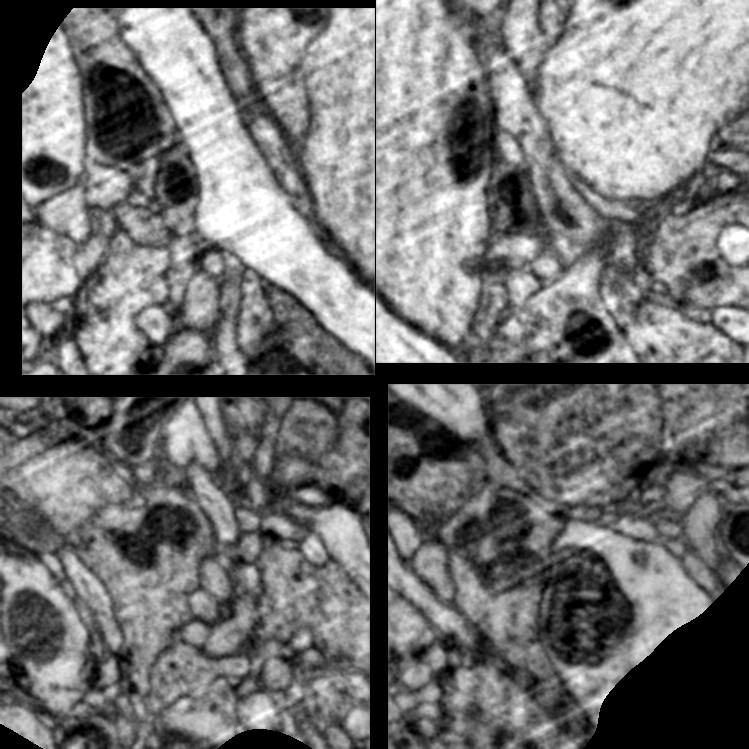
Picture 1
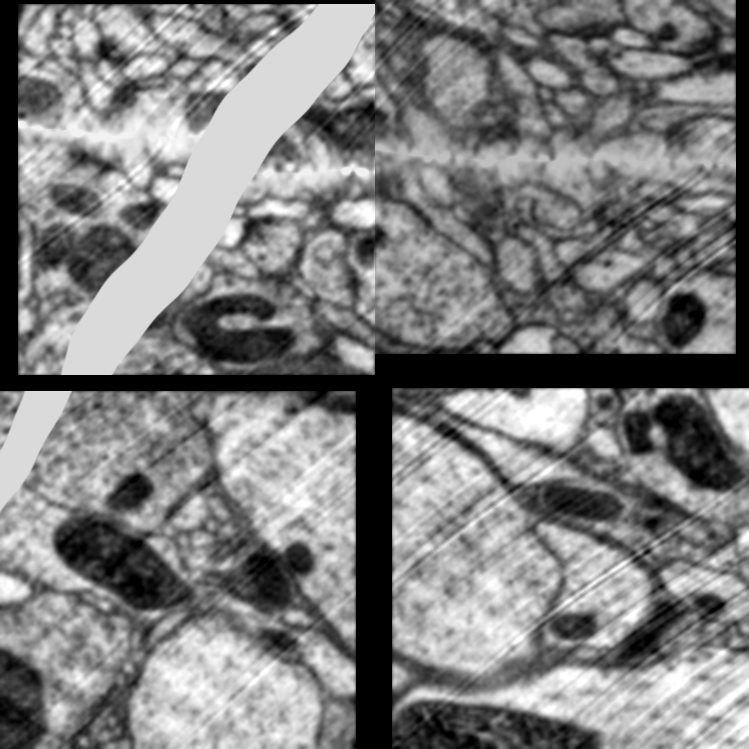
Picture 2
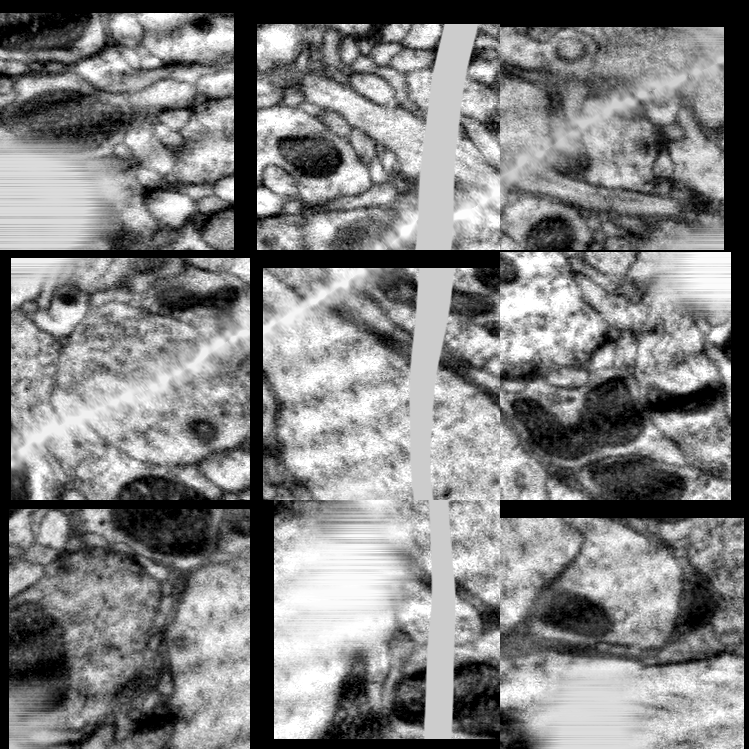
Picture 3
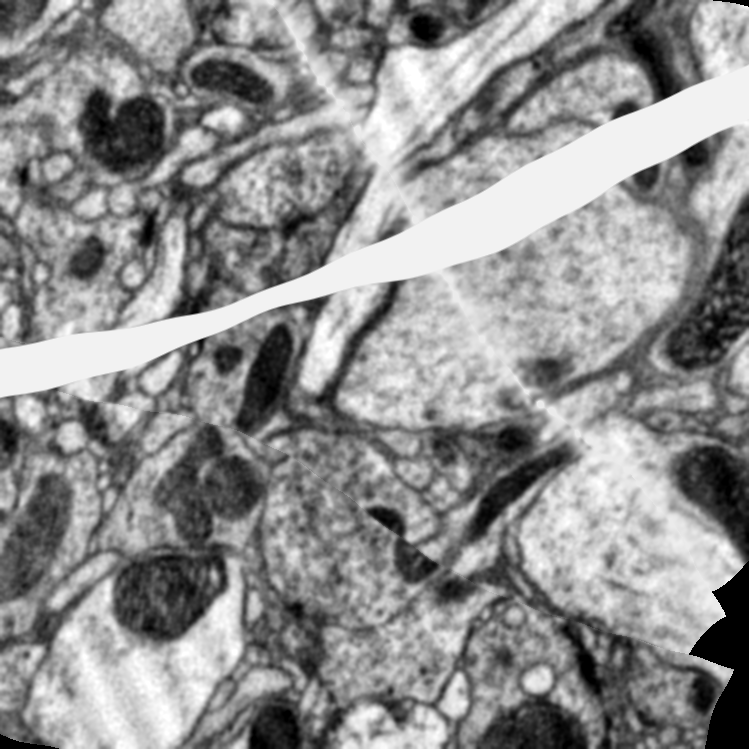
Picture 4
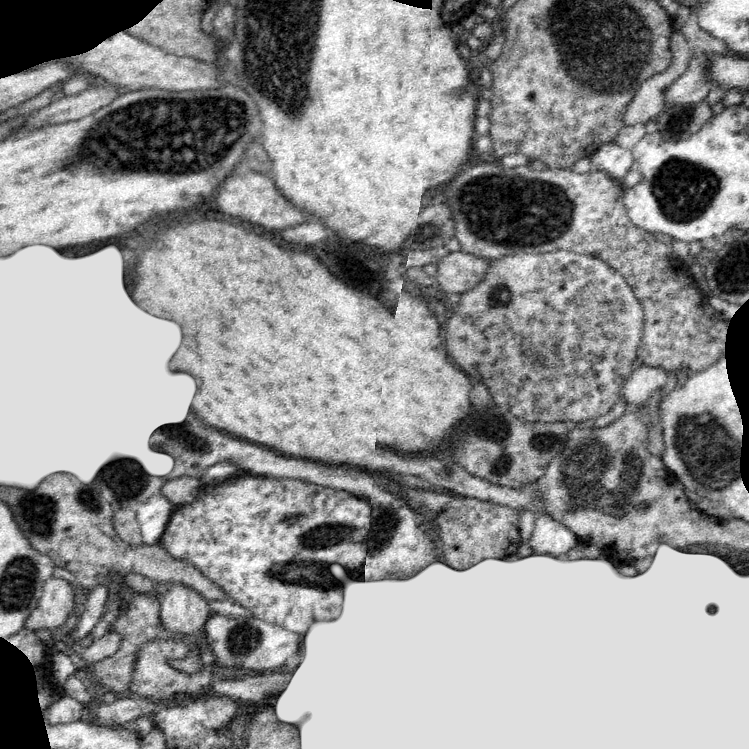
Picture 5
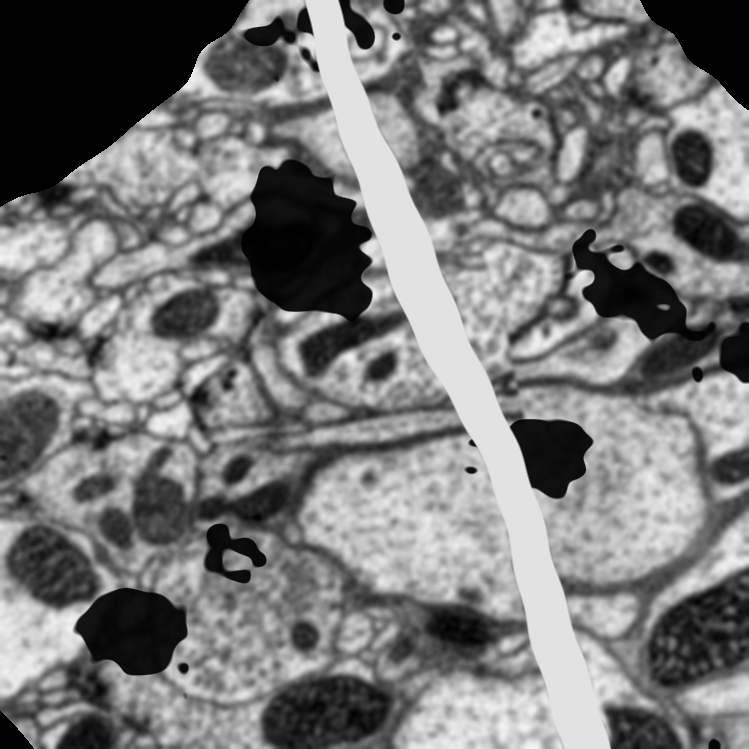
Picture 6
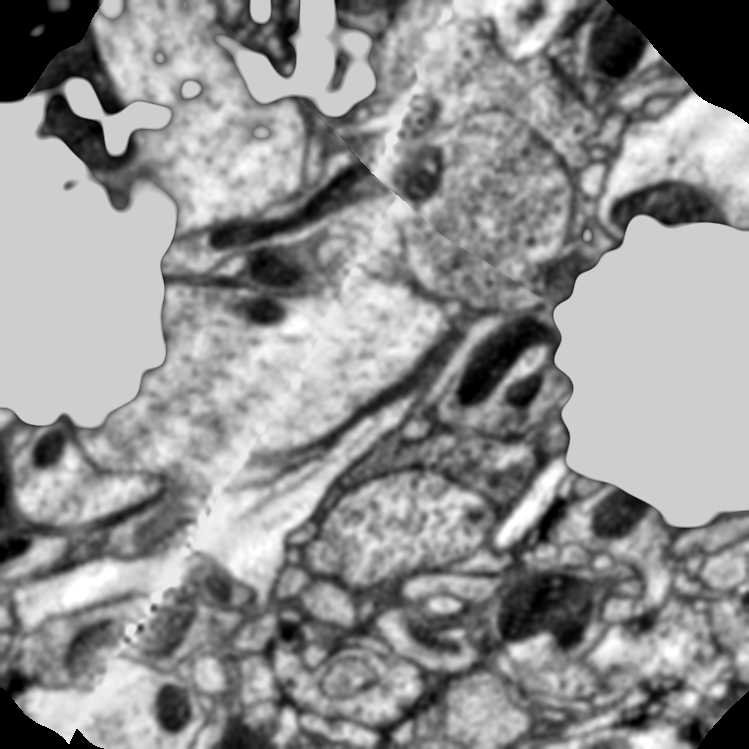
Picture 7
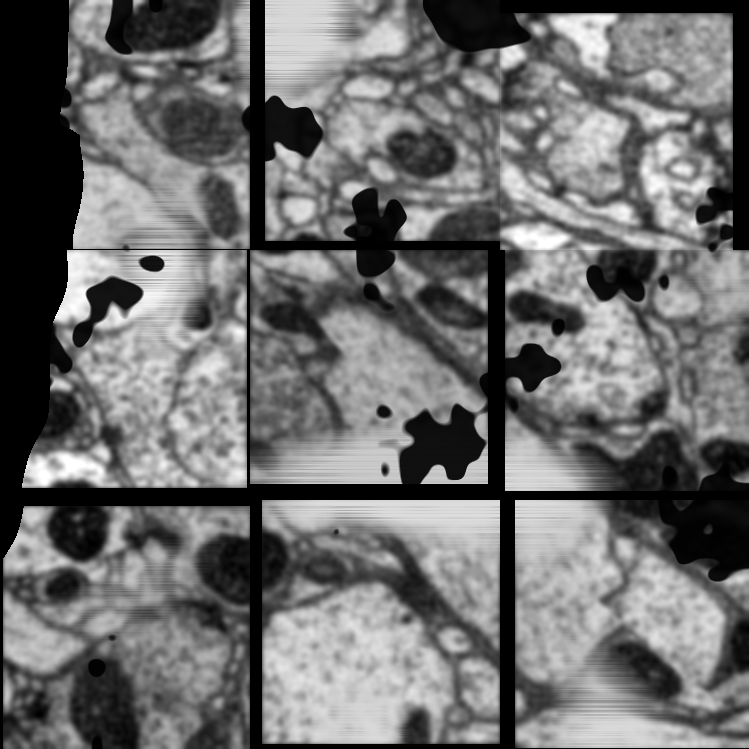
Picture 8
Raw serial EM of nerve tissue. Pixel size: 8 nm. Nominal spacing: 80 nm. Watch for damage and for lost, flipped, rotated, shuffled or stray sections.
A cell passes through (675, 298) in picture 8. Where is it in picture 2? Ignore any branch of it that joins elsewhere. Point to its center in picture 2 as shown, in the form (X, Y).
(515, 264)

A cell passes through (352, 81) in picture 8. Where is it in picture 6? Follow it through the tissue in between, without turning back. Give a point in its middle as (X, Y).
(94, 321)

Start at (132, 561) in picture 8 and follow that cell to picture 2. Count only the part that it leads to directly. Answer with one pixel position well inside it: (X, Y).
(6, 590)

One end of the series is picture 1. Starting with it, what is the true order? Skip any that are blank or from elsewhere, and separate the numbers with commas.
1, 4, 7, 2, 6, 5, 3, 8

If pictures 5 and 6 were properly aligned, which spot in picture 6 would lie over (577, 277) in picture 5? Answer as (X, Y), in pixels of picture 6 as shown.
(236, 675)

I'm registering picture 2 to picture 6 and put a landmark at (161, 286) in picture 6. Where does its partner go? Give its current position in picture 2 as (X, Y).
(215, 76)

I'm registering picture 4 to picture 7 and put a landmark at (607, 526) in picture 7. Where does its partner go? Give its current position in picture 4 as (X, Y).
(93, 241)

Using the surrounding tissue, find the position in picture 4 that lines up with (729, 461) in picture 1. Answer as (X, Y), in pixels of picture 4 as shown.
(339, 696)

